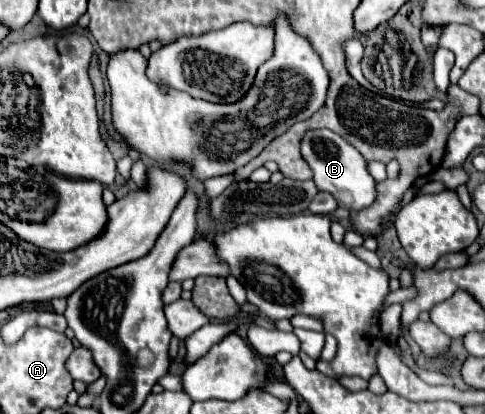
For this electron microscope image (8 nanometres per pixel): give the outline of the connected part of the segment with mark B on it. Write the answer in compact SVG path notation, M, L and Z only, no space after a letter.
M329 129L307 131L301 139L301 155L309 163L313 171L313 181L317 183L319 191L329 191L337 199L339 207L345 207L349 211L361 211L375 201L375 179L365 169L365 159L341 135Z

